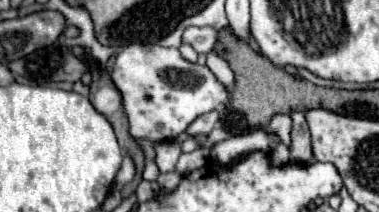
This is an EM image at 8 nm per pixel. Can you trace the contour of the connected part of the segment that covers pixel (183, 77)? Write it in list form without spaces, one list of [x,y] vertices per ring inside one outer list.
[[[158,44],[126,46],[116,56],[110,78],[122,94],[130,134],[152,142],[176,140],[198,116],[224,106],[230,98],[208,66],[190,64],[176,48],[164,48]]]

